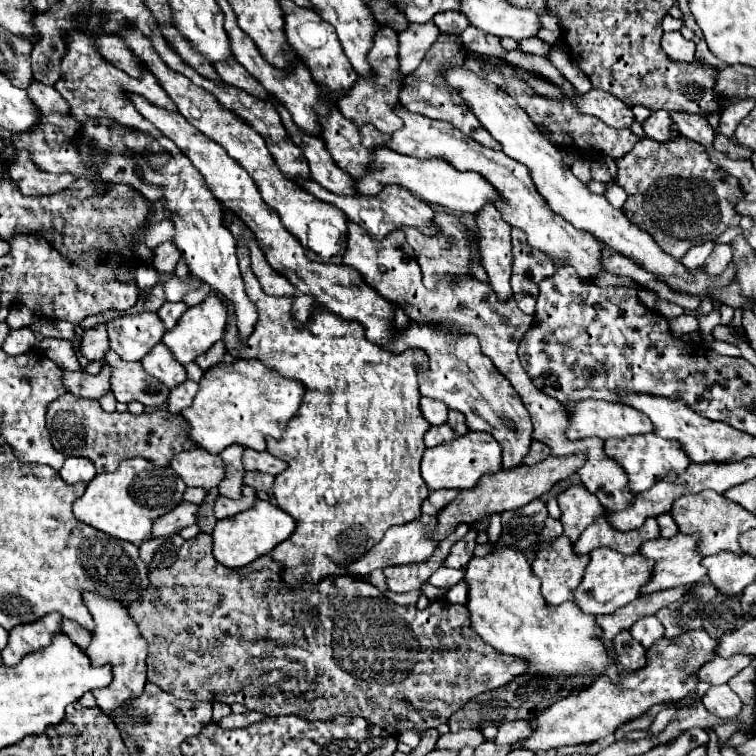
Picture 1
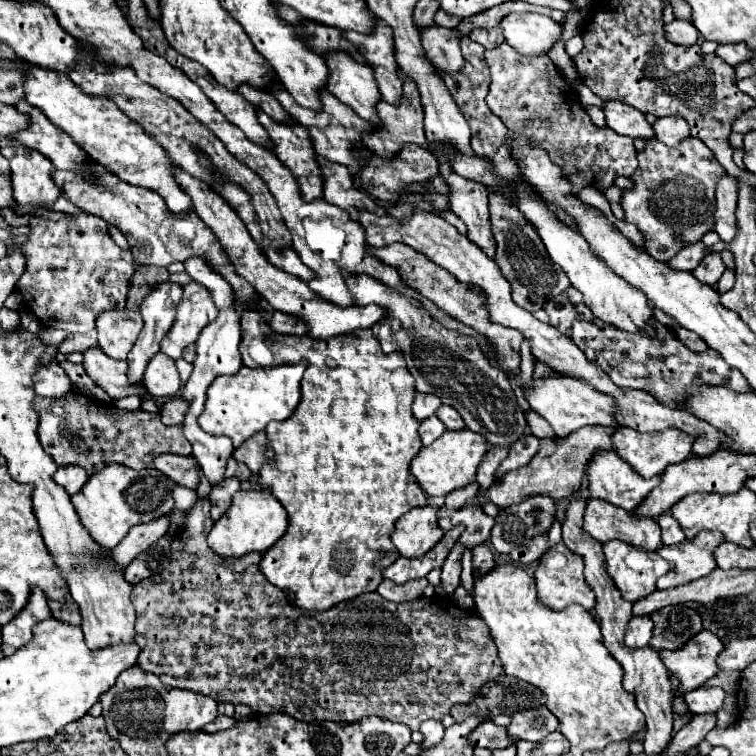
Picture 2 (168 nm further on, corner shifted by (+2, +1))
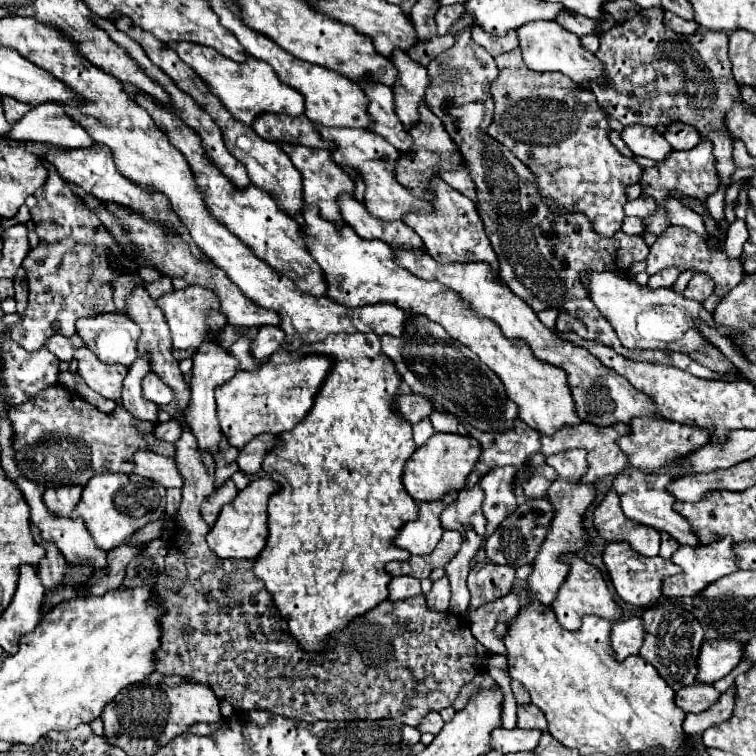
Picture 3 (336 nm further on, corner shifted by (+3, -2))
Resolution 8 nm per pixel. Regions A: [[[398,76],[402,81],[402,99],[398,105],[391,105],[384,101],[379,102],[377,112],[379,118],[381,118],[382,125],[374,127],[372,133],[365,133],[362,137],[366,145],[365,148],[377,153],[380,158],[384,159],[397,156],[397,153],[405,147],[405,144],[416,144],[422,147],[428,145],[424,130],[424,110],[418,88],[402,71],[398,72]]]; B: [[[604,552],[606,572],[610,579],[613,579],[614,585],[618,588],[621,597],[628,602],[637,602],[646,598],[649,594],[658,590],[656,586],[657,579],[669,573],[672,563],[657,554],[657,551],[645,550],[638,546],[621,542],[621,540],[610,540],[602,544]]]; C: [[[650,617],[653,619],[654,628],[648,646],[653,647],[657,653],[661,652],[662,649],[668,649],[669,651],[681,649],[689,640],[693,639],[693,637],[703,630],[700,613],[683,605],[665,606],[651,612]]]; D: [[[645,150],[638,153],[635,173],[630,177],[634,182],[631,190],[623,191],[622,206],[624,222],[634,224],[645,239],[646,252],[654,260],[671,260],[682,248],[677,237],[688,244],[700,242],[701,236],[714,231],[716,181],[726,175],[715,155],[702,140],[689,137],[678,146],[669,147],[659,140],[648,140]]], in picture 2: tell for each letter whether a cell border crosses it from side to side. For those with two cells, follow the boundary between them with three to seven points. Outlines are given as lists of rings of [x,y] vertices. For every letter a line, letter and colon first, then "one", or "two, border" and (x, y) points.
A: one
B: one
C: one
D: one

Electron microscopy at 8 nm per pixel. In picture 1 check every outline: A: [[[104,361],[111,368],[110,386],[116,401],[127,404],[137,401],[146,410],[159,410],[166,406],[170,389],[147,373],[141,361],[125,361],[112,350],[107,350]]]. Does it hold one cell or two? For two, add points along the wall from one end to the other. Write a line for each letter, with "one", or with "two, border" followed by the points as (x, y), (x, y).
A: one

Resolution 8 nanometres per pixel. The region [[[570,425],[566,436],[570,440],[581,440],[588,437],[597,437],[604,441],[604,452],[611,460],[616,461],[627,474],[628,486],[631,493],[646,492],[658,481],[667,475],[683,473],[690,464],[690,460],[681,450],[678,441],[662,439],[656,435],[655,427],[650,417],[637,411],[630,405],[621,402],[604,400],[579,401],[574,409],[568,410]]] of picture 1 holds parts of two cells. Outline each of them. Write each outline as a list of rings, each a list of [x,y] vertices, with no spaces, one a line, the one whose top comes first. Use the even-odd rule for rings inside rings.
[[[587,399],[579,401],[574,409],[568,410],[568,413],[570,415],[570,425],[567,427],[566,436],[570,440],[597,437],[602,441],[608,441],[611,438],[625,439],[631,436],[654,433],[655,431],[650,417],[621,402]]]
[[[656,433],[641,434],[627,437],[625,439],[611,438],[604,441],[604,452],[611,460],[616,461],[617,465],[622,467],[625,474],[627,474],[628,486],[631,493],[638,494],[646,492],[658,481],[661,481],[667,475],[683,473],[690,464],[690,460],[681,450],[678,441],[670,439],[662,439]]]

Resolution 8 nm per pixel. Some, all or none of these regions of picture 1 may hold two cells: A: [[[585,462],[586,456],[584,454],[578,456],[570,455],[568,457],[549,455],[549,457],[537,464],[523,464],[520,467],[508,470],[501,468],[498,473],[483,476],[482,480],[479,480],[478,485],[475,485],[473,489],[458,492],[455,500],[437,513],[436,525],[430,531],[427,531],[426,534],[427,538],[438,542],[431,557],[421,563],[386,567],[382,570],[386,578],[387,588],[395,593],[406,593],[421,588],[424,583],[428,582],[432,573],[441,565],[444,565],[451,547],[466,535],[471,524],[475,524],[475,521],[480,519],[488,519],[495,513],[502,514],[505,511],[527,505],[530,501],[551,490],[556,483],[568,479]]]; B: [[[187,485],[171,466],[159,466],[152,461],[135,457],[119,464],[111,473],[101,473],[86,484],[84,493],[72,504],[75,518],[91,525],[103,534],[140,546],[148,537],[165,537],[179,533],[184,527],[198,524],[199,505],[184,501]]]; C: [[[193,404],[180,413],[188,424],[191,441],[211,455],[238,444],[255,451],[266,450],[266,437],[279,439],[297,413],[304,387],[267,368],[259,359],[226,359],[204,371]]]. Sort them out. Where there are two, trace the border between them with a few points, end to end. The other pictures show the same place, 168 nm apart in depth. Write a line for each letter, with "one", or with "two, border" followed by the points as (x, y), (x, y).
A: two, border (470, 525), (466, 523), (459, 524), (445, 538), (438, 542)
B: two, border (183, 500), (170, 511), (163, 514), (152, 525), (150, 535)
C: one

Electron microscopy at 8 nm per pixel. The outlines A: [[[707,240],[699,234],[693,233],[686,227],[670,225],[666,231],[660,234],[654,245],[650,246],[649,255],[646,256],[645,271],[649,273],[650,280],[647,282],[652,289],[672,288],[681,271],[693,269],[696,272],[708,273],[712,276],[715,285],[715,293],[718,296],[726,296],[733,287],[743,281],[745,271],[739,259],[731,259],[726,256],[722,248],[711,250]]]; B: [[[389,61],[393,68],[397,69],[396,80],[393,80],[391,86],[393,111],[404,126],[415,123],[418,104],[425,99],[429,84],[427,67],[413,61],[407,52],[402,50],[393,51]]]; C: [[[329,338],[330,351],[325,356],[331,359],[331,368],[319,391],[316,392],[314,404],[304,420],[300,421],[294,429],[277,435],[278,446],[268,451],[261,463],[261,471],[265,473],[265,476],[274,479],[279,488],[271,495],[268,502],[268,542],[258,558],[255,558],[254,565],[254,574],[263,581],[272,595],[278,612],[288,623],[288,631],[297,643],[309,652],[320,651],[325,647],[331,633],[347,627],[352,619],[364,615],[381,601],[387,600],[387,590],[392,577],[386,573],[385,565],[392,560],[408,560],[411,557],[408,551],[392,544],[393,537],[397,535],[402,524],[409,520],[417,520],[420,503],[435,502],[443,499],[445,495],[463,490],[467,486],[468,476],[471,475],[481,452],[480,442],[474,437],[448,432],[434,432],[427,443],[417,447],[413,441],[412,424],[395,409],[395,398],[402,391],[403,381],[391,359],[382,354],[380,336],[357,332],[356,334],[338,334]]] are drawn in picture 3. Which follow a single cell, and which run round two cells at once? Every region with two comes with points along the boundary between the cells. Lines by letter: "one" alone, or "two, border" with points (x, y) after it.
A: two, border (681, 270), (677, 266), (672, 265), (655, 271), (651, 276)
B: one
C: two, border (417, 447), (403, 467), (401, 483), (407, 493), (418, 504)

